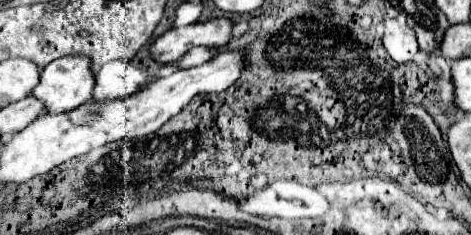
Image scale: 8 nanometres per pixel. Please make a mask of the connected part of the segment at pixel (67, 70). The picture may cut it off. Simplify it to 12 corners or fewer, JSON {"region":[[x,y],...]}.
{"region":[[70,55],[44,67],[30,97],[42,113],[66,113],[94,89],[88,59]]}

